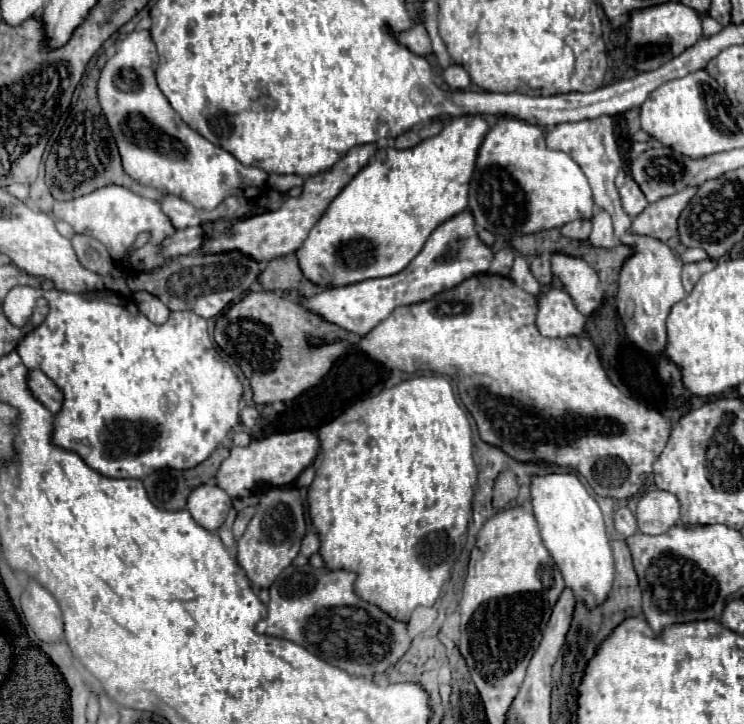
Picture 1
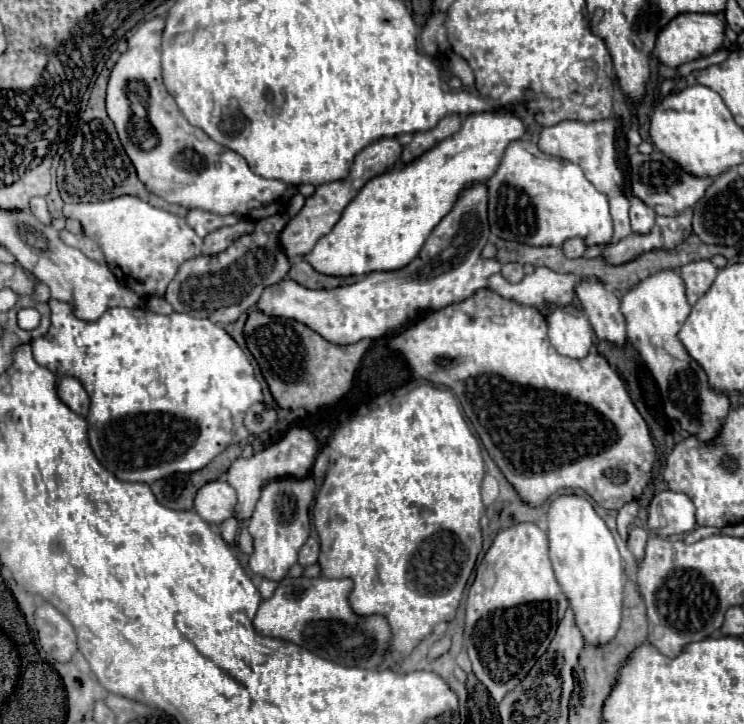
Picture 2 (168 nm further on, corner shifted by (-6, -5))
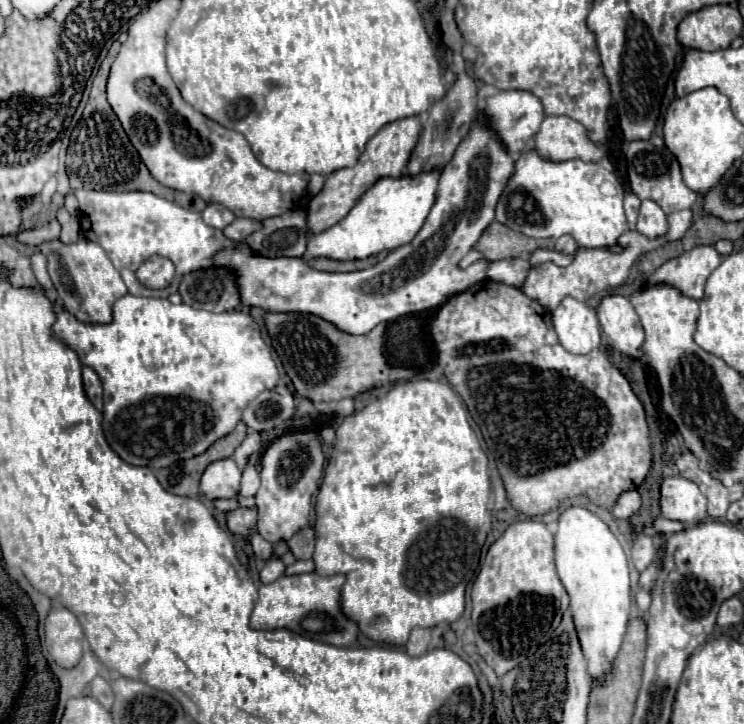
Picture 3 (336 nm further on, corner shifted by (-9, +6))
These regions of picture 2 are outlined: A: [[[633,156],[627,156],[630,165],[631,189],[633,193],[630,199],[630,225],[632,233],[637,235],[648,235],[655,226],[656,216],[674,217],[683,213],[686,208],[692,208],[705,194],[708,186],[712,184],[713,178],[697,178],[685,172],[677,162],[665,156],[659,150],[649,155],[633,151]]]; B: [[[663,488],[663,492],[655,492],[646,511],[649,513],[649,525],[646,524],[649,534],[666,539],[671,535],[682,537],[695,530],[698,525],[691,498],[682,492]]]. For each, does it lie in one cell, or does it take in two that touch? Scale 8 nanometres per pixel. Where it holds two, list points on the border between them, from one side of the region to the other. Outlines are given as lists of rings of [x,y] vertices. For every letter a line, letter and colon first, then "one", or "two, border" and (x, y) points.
A: two, border (631, 196), (641, 199), (658, 214)
B: one

